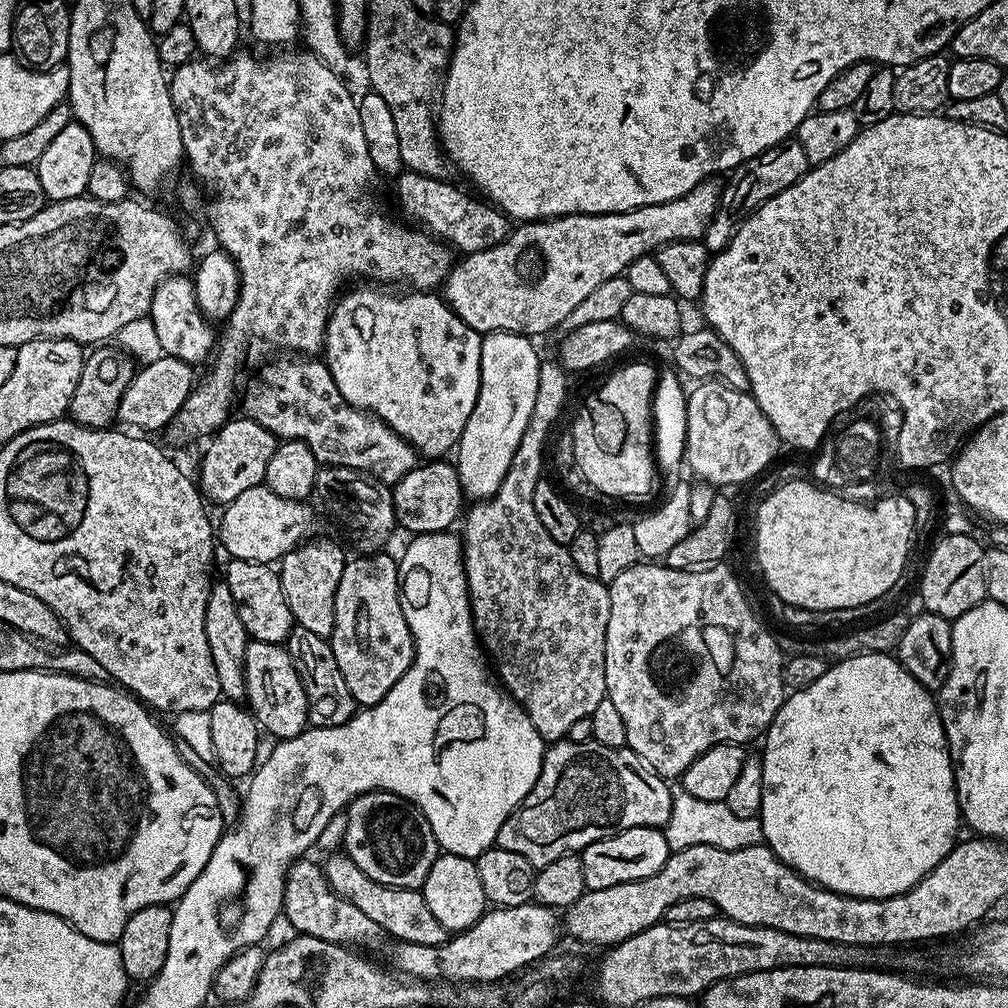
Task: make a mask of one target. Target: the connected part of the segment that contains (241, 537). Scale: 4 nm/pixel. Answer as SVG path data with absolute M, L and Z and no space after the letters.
M263 484L254 486L238 494L238 498L234 498L223 509L224 517L218 520L219 543L234 560L249 560L259 564L279 562L311 530L312 512L308 506L298 500L282 498Z

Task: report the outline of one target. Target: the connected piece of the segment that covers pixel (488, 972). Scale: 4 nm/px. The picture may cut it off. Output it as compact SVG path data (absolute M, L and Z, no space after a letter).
M529 902L509 908L493 907L485 911L484 917L475 926L467 932L453 935L445 943L434 946L401 943L397 947L400 949L393 954L391 963L403 975L416 976L429 982L457 986L490 984L503 981L503 976L516 971L519 973L545 959L555 949L552 947L560 932L562 936L561 917L544 904Z

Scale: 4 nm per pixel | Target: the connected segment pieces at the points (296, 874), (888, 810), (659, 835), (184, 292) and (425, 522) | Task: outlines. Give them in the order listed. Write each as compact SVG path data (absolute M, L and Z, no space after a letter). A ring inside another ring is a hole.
M312 858L297 860L289 868L286 878L282 916L285 921L288 919L292 923L293 929L291 931L301 936L322 938L326 942L355 946L357 949L364 946L368 948L378 947L386 936L378 926L378 922L366 918L366 914L362 914L362 910L358 910L358 906L354 906L354 902L339 896L330 886L323 867L308 859ZM352 944L357 944L357 946Z
M871 652L861 656L851 656L845 660L835 661L806 690L792 692L785 699L772 719L763 737L764 756L762 755L762 806L759 820L764 831L763 843L772 849L783 864L796 869L801 876L813 884L829 888L843 896L858 898L890 898L910 890L923 876L929 876L950 854L958 843L956 831L962 828L960 807L956 797L956 779L952 773L952 756L948 752L948 739L944 736L944 727L940 721L940 710L933 693L924 688L900 665L895 655L886 652Z
M638 826L583 848L578 856L578 872L587 891L606 890L606 886L618 886L622 882L634 882L658 874L658 870L666 866L669 855L667 840L660 828Z
M187 275L170 276L158 285L151 299L148 318L154 323L158 342L165 356L178 358L182 362L199 366L207 365L218 343L217 333L212 333L213 321L207 319L198 306L194 286Z
M444 458L417 463L416 468L402 478L402 482L391 485L391 490L397 525L405 528L408 534L447 532L456 519L456 523L461 519L466 508L464 487L460 475L456 473L456 465Z

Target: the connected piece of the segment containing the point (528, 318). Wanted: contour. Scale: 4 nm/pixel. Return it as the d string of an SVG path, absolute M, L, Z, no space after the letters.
M709 178L703 180L698 186L694 186L694 190L690 190L682 198L674 198L670 202L662 202L661 204L642 206L629 212L607 212L604 216L599 216L598 214L553 216L550 220L530 220L521 223L519 226L513 227L512 235L507 236L502 242L498 242L498 246L494 246L490 250L467 253L462 259L453 263L452 270L448 274L448 279L442 285L443 299L448 301L448 305L458 314L458 318L462 318L462 322L466 322L466 326L470 326L475 332L481 334L490 332L513 332L519 336L537 338L536 336L550 331L551 328L559 329L563 325L564 319L570 314L570 310L574 310L574 306L578 306L578 302L584 301L591 292L598 290L598 286L602 286L602 282L606 282L615 276L625 275L630 266L630 262L655 253L656 249L661 248L663 244L668 244L671 240L703 241L705 230L710 226L710 222L715 218L716 213L721 211L722 201L724 199L724 185L725 181L723 179Z

